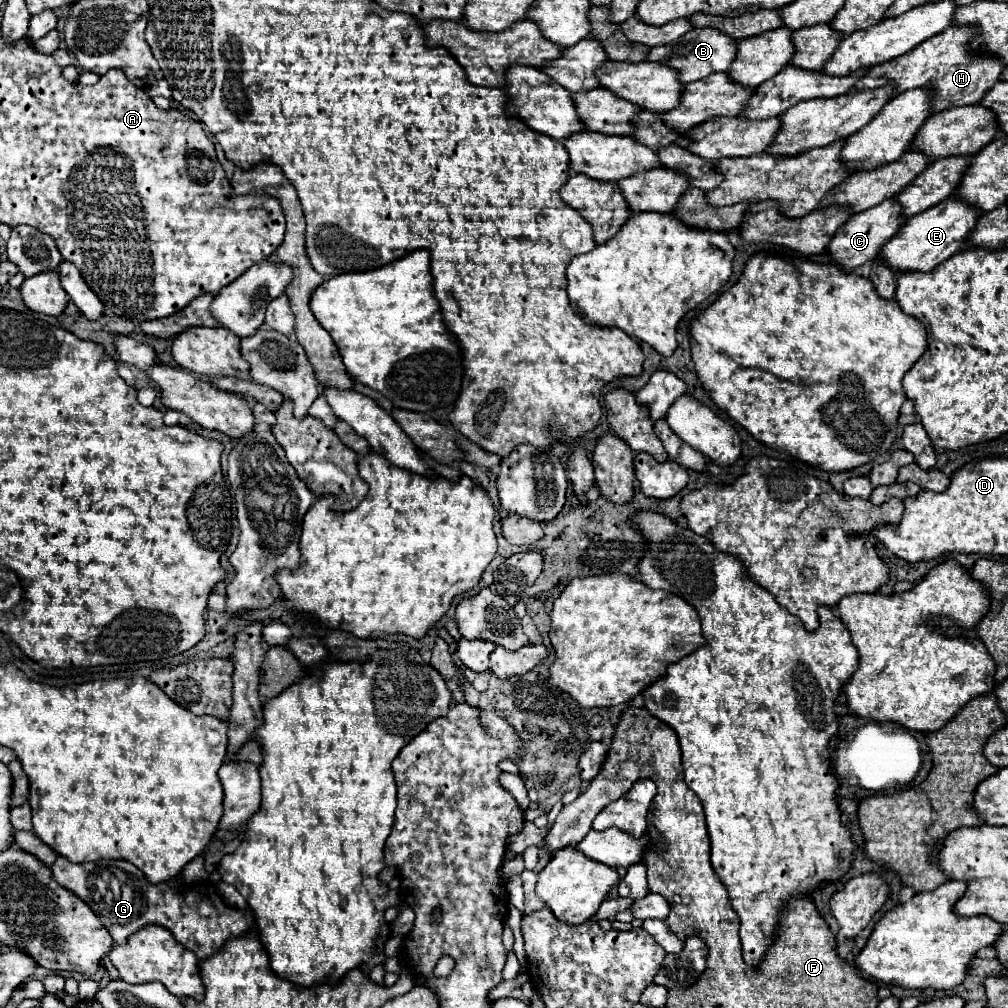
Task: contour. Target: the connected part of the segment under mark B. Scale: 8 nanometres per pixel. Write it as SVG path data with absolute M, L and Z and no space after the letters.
M692 28L680 40L652 48L648 54L648 60L662 62L666 66L676 68L684 84L702 80L704 76L710 76L714 72L728 72L728 68L732 66L732 60L736 60L738 40L728 40L728 36L722 36L722 34L724 32L716 32L716 28Z

